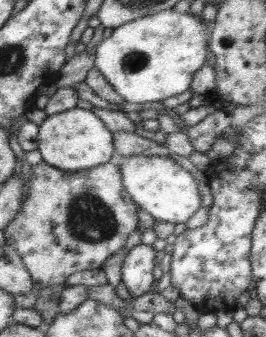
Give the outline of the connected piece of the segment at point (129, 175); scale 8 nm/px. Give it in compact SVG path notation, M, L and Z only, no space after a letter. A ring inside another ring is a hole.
M114 156L113 162L122 173L122 184L125 191L139 207L148 211L158 221L168 223L186 223L191 215L200 209L198 182L173 159L168 157L132 157Z

